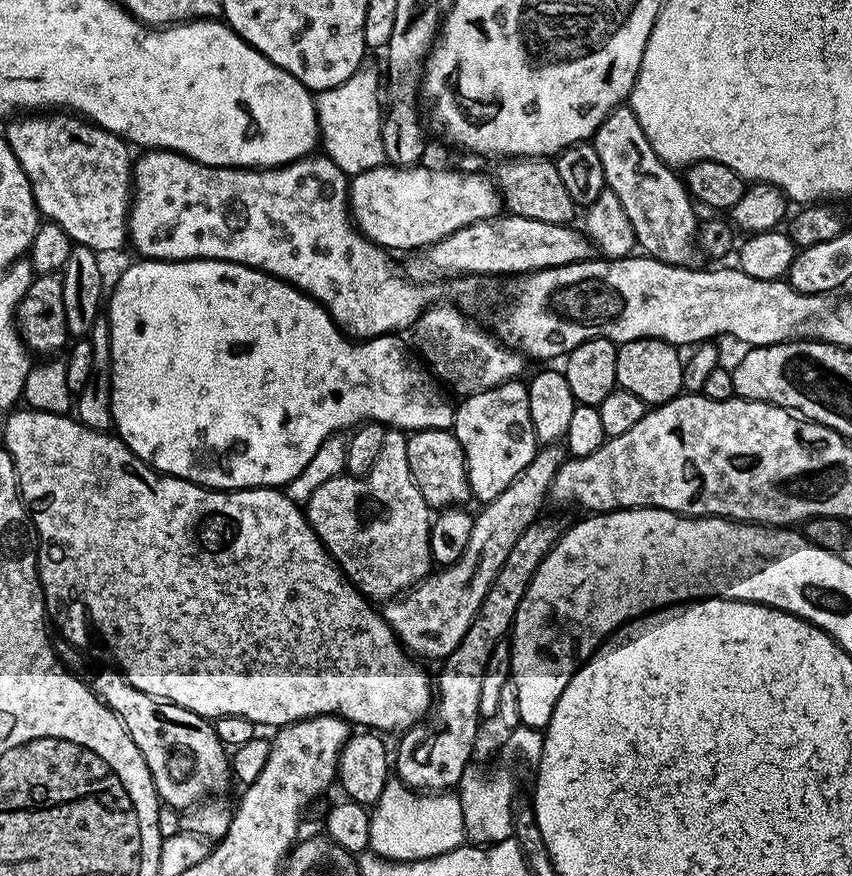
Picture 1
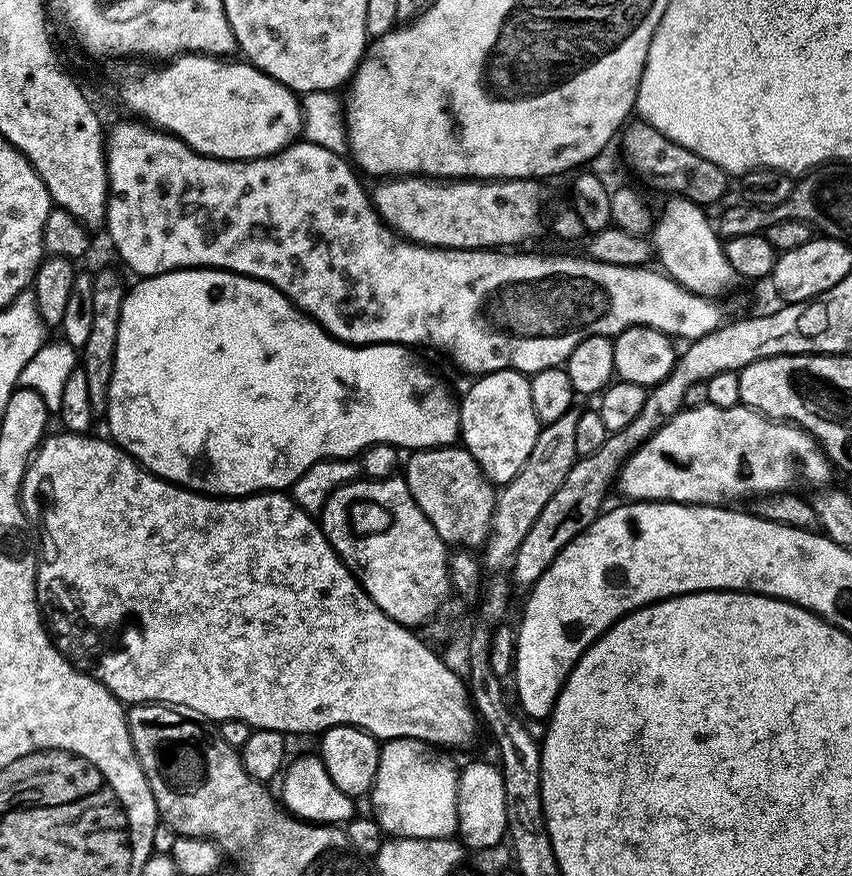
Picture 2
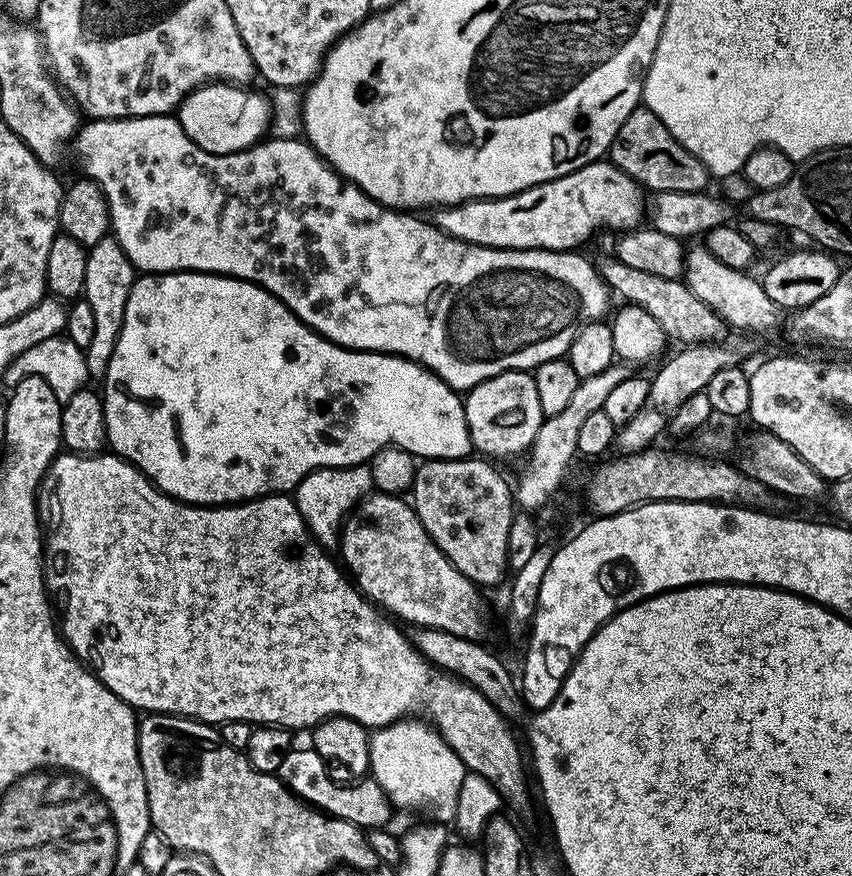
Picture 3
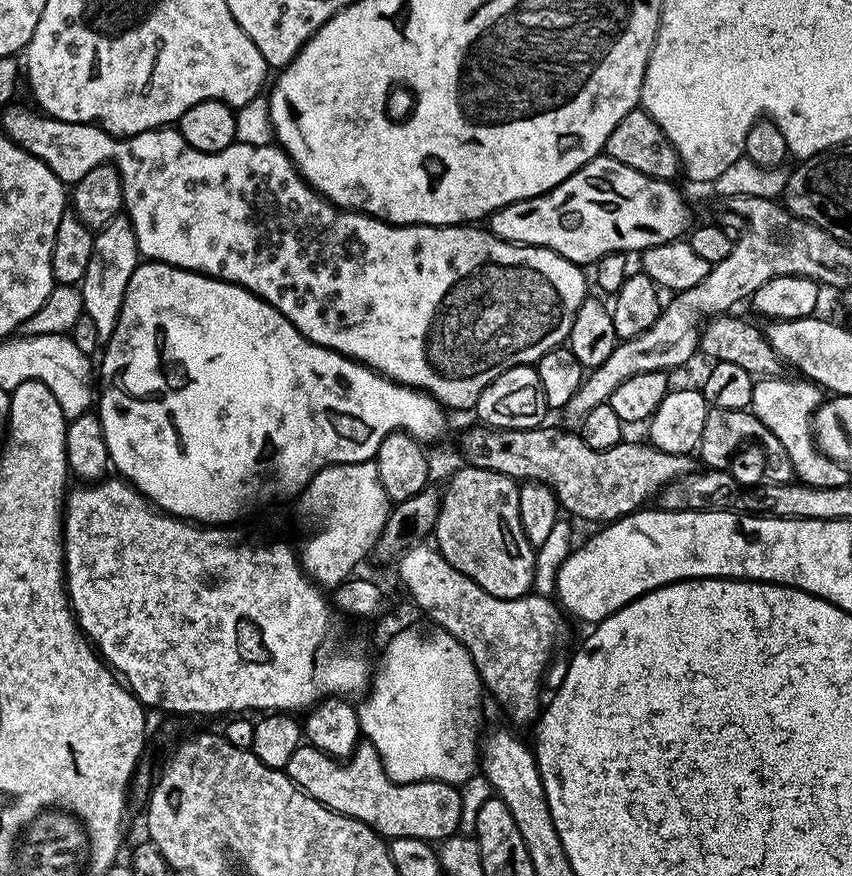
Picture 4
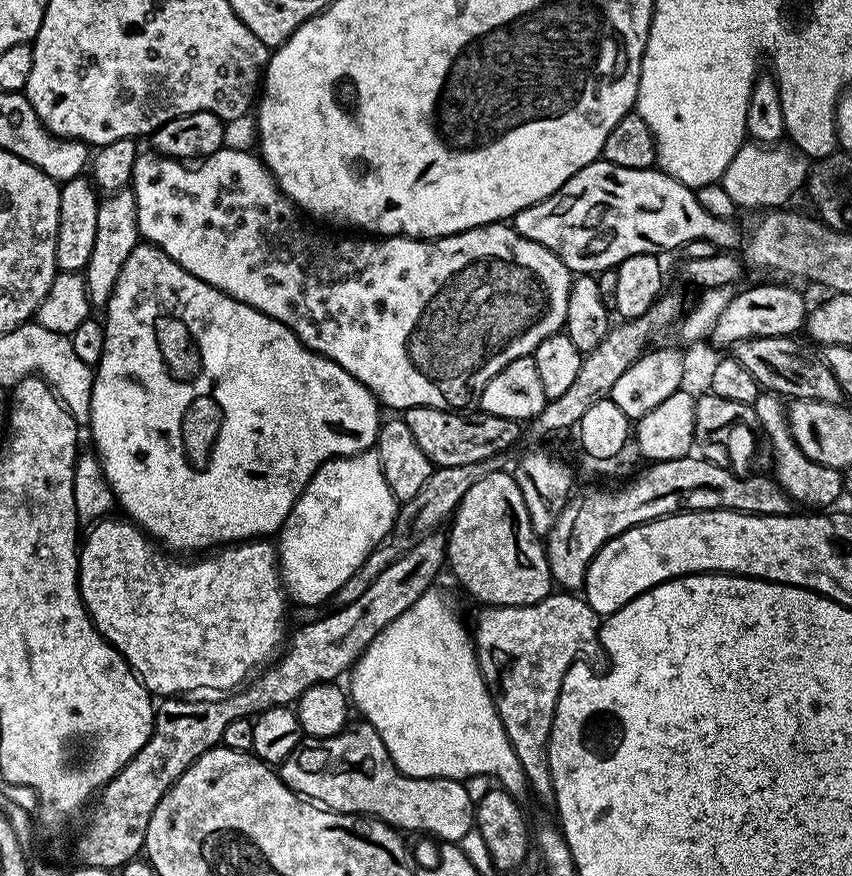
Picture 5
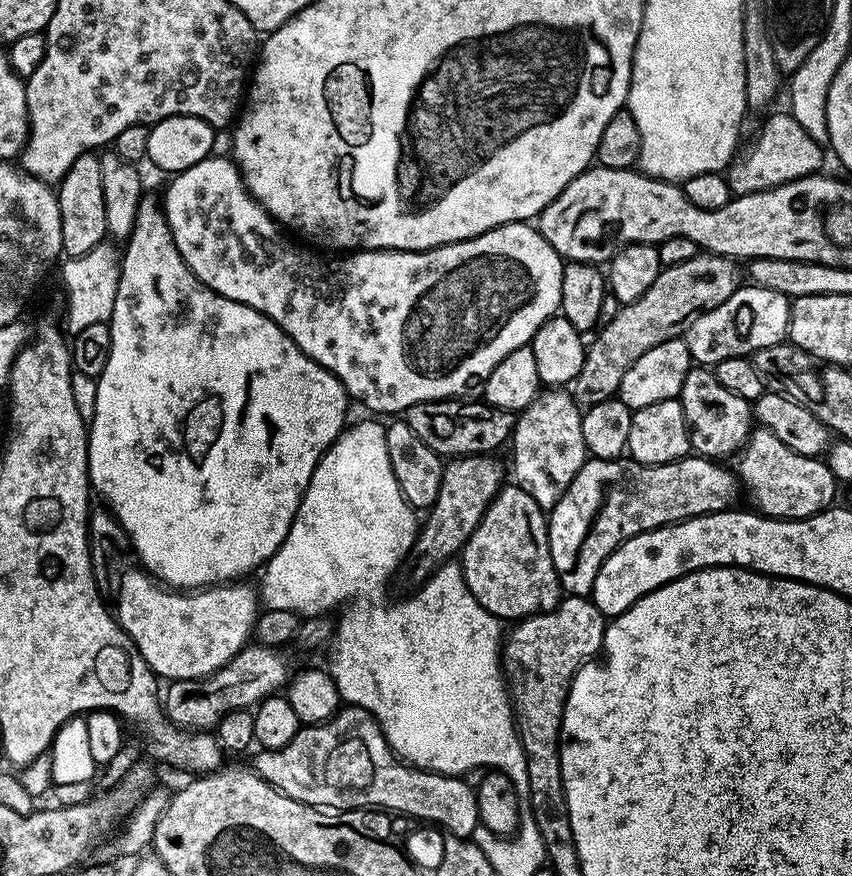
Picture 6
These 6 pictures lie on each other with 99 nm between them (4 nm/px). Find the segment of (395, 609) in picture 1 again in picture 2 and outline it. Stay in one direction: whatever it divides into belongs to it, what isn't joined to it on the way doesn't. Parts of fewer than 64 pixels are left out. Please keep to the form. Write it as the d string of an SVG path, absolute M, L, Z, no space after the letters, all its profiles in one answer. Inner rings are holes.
M573 410L562 418L543 425L534 442L534 450L530 450L530 458L526 458L522 470L518 470L516 477L499 489L492 529L488 535L488 543L482 549L483 563L487 567L489 564L489 569L503 569L511 561L518 546L522 546L522 538L526 538L530 526L534 526L534 518L542 514L554 490L558 490L558 486L566 482L566 474L570 474L578 459L574 446L574 430L578 430L579 417L580 412Z

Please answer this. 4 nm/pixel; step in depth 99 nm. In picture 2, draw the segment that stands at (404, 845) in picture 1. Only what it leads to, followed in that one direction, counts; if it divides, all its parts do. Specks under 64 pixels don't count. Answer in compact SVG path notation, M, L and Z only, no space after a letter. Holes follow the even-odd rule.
M386 740L380 745L378 774L372 783L370 801L376 807L374 819L381 833L392 838L455 837L458 826L458 775L452 765L435 747L422 740Z

